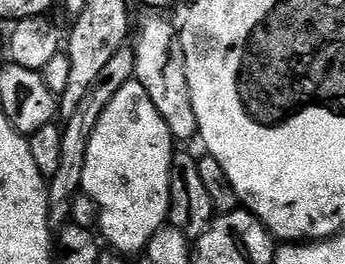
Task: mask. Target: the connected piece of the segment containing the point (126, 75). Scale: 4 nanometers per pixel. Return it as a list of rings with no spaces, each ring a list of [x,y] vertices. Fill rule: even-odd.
[[[125,45],[113,54],[108,60],[108,65],[104,65],[104,70],[96,81],[92,81],[92,89],[84,93],[84,101],[76,105],[76,109],[71,115],[65,116],[62,127],[62,152],[60,153],[60,165],[54,175],[49,176],[48,190],[46,196],[50,202],[50,230],[57,233],[70,223],[70,210],[72,209],[72,197],[76,197],[82,191],[82,178],[84,177],[84,165],[88,157],[88,141],[92,141],[92,133],[96,129],[96,121],[108,107],[108,101],[116,97],[116,93],[124,85],[134,79],[136,69],[136,57],[133,46]]]

